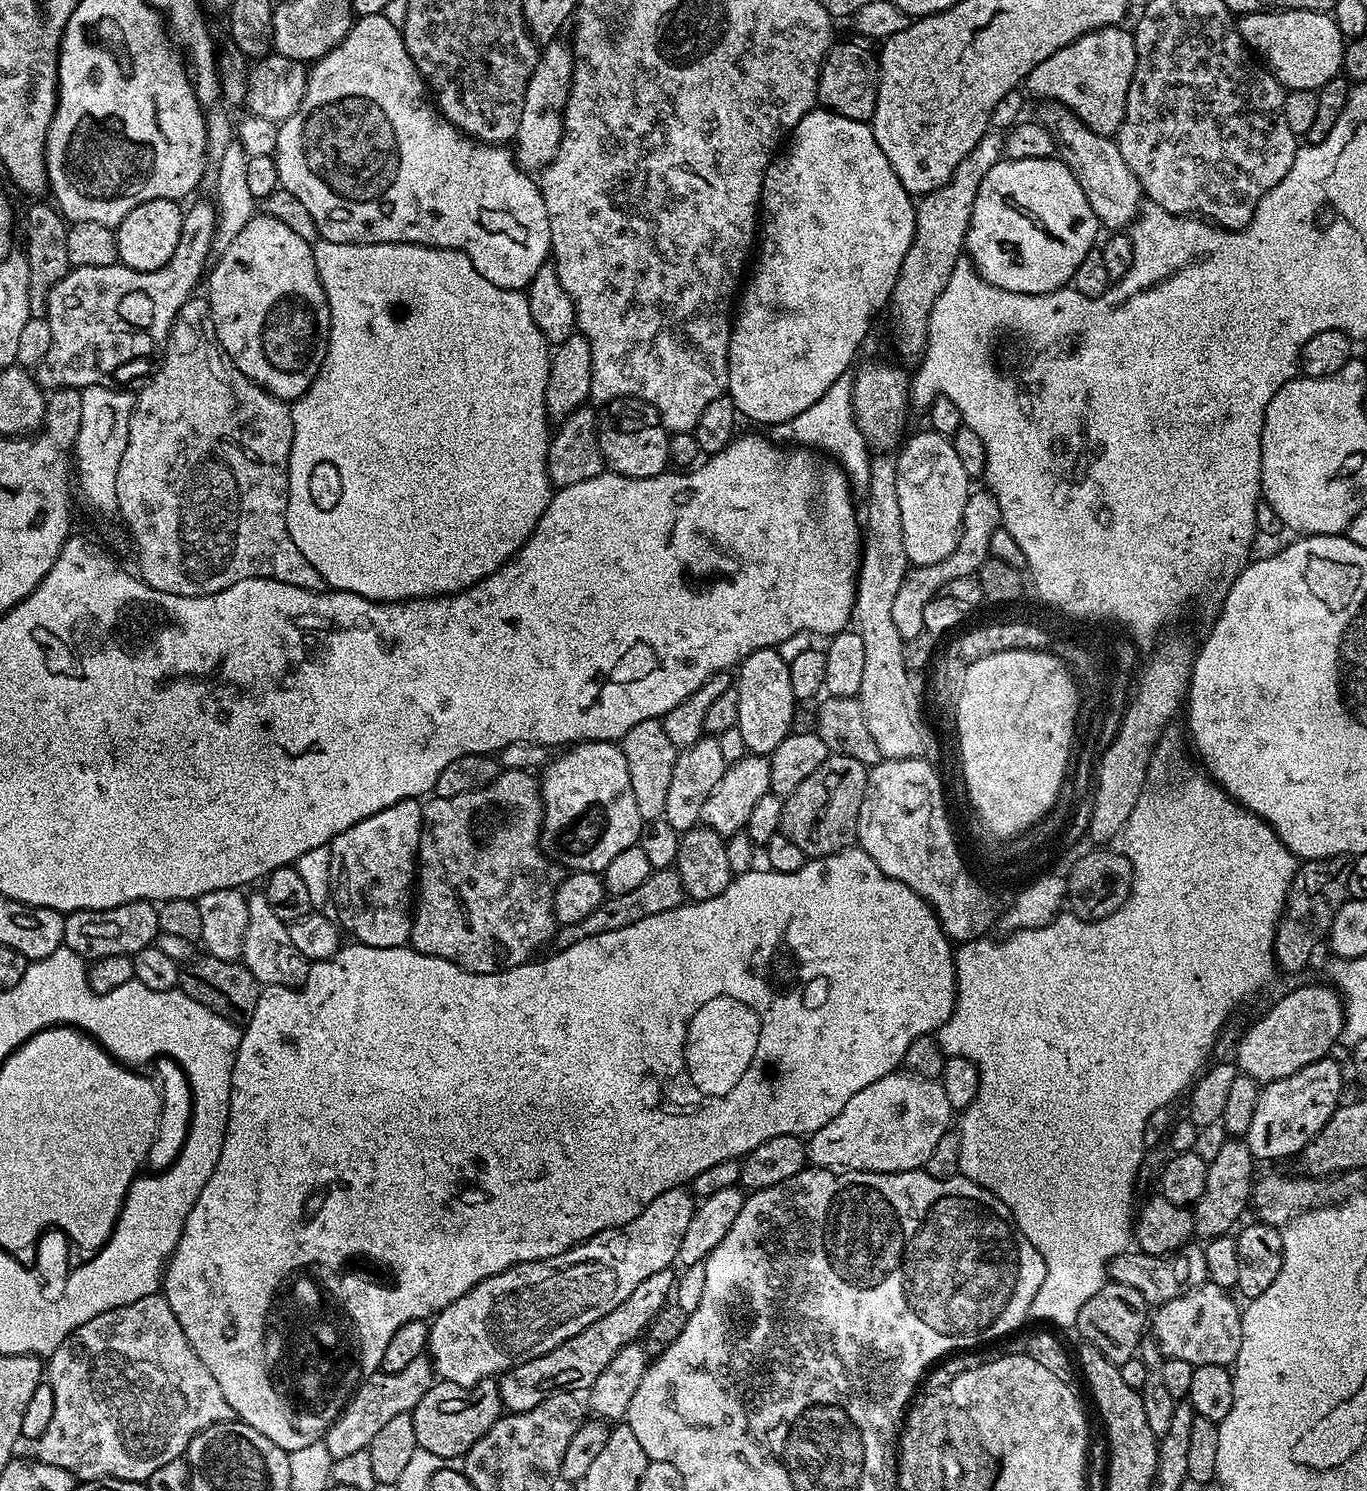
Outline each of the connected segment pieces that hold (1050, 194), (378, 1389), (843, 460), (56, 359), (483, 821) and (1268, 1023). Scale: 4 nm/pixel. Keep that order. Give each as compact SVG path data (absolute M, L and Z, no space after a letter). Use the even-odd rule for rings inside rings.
M1059 158L1000 159L990 166L982 186L978 186L978 198L974 198L974 210L970 214L966 256L972 267L990 286L1010 290L1014 294L1046 294L1071 285L1074 270L1078 270L1082 258L1097 247L1096 235L1102 232L1100 219L1090 210L1078 178Z
M427 1358L410 1362L406 1370L397 1372L377 1370L371 1376L364 1377L360 1387L349 1396L343 1412L324 1433L323 1447L331 1454L333 1460L346 1458L346 1454L354 1454L358 1450L367 1448L374 1434L378 1434L378 1430L382 1430L382 1426L386 1426L390 1418L398 1418L398 1414L403 1412L411 1413L412 1407L419 1402L422 1394L426 1394L426 1390L432 1388L433 1383L432 1362Z
M851 375L840 376L838 382L834 382L834 386L830 386L830 390L826 390L826 394L822 394L822 398L814 402L814 406L810 406L810 410L802 410L802 414L789 420L787 424L775 425L774 432L776 432L777 441L792 439L796 443L793 445L807 446L812 450L821 448L822 451L829 452L834 459L840 460L836 462L849 481L857 489L860 487L860 490L864 490L868 487L872 460L868 441L860 433L860 427L856 425L852 410L852 382Z
M211 203L187 205L184 229L178 238L178 250L174 250L166 266L153 272L135 272L132 268L117 262L110 266L73 267L68 271L66 278L62 278L62 282L54 286L54 294L48 295L46 319L50 326L50 350L46 350L46 358L42 358L42 362L34 369L36 383L45 390L57 388L83 390L90 386L127 389L132 386L128 384L134 383L135 380L143 381L149 371L148 363L152 359L155 361L164 351L164 346L168 342L168 331L176 320L178 310L187 302L189 296L197 291L196 283L199 280L201 283L205 275L206 265L209 263L208 256L213 255L212 239L215 236L215 207ZM58 318L70 318L70 332L64 334L56 328Z
M504 770L499 774L501 776L497 780L496 777L489 779L485 788L470 790L466 794L458 794L454 798L436 796L424 804L422 830L420 831L420 850L418 853L418 883L414 888L411 947L427 956L446 958L450 962L454 962L459 968L465 968L468 972L477 972L478 974L504 972L508 968L513 968L519 964L529 963L539 953L536 951L547 940L549 943L555 937L558 927L556 914L552 910L552 903L554 902L556 888L560 885L562 879L562 868L550 856L548 860L547 854L540 849L542 825L544 823L544 805L540 802L540 785L537 777L528 770Z
M1327 983L1308 984L1288 992L1261 1020L1256 1020L1244 1032L1244 1037L1236 1044L1234 1063L1241 1073L1249 1076L1260 1086L1278 1078L1286 1078L1314 1062L1325 1059L1328 1052L1341 1039L1344 1030L1344 1005L1341 997Z

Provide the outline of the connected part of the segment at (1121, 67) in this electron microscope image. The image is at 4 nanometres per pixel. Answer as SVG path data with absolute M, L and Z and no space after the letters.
M1124 26L1096 28L1059 48L1046 62L1034 66L1026 81L1029 93L1066 106L1087 128L1115 137L1126 114L1126 94L1136 65L1136 38Z

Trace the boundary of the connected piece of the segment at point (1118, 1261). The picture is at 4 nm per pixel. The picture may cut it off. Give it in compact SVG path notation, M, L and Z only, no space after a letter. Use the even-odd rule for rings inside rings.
M1189 1242L1183 1248L1169 1252L1167 1256L1155 1256L1139 1250L1120 1252L1108 1264L1106 1272L1111 1283L1134 1286L1134 1290L1138 1290L1150 1306L1170 1302L1170 1298L1178 1298L1196 1287L1197 1284L1208 1280L1204 1249L1196 1242Z

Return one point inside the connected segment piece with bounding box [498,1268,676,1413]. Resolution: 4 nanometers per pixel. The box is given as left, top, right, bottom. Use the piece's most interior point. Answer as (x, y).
(572, 1367)

